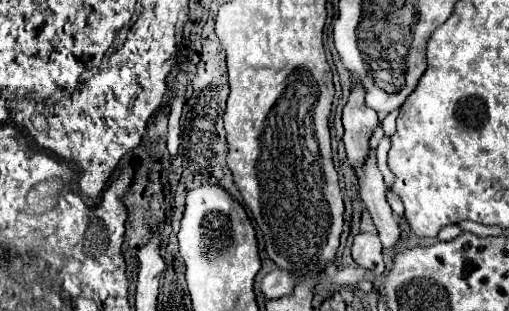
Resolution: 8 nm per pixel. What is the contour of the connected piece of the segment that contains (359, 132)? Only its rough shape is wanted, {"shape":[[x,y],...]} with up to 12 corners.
{"shape":[[354,81],[342,115],[348,165],[358,173],[378,117]]}

